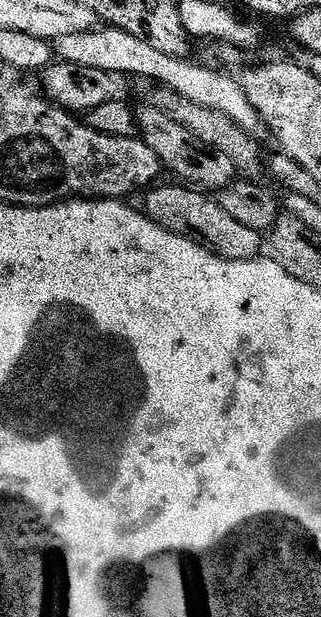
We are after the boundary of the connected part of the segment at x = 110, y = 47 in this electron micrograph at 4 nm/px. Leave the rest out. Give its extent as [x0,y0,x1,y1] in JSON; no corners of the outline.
[56,28,264,136]

